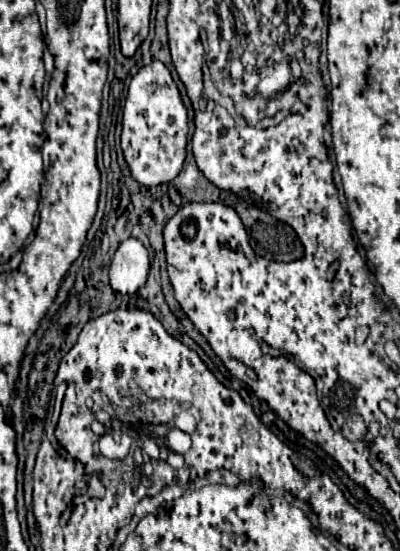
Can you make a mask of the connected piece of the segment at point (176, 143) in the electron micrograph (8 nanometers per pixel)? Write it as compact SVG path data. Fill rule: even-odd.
M152 62L132 78L126 104L124 104L124 128L120 143L124 157L132 176L136 178L138 164L138 182L142 186L160 186L174 180L186 158L188 142L188 112L180 98L180 92L170 76L170 70L162 62ZM156 162L162 162L164 168L156 168Z

